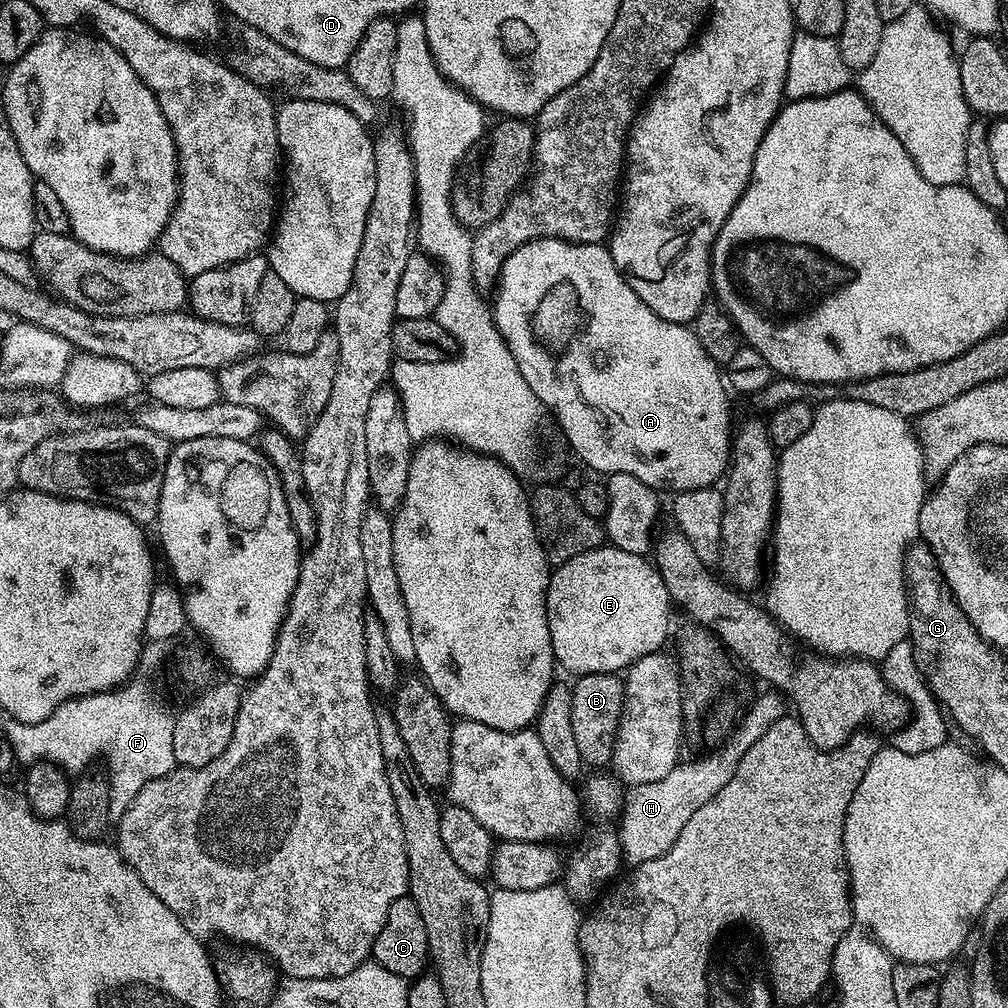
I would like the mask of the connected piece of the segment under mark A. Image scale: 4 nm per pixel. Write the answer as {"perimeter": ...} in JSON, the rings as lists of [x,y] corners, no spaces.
{"perimeter":[[[547,238],[531,240],[516,250],[514,254],[510,254],[504,267],[500,269],[499,292],[500,297],[497,298],[496,304],[494,300],[494,315],[498,330],[513,352],[518,368],[522,370],[522,376],[526,378],[534,394],[544,404],[545,409],[550,410],[551,415],[552,412],[556,415],[556,424],[560,427],[561,434],[568,439],[573,454],[586,467],[593,468],[596,471],[593,473],[634,474],[634,478],[646,482],[651,488],[657,490],[665,488],[668,494],[711,488],[725,475],[730,464],[734,423],[732,424],[732,412],[728,409],[730,392],[726,387],[721,365],[708,356],[691,327],[658,318],[658,314],[654,314],[654,310],[650,310],[650,306],[646,306],[646,302],[642,302],[638,294],[634,294],[634,290],[624,279],[624,274],[616,269],[611,251],[603,243],[569,244],[567,240]]]}

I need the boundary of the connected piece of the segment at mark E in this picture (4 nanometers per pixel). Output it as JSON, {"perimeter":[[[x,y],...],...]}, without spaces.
{"perimeter":[[[601,546],[570,558],[548,577],[546,610],[557,665],[568,672],[576,672],[577,677],[595,672],[619,673],[638,658],[661,651],[668,636],[668,604],[668,591],[651,559],[626,554],[626,550],[611,546]]]}

